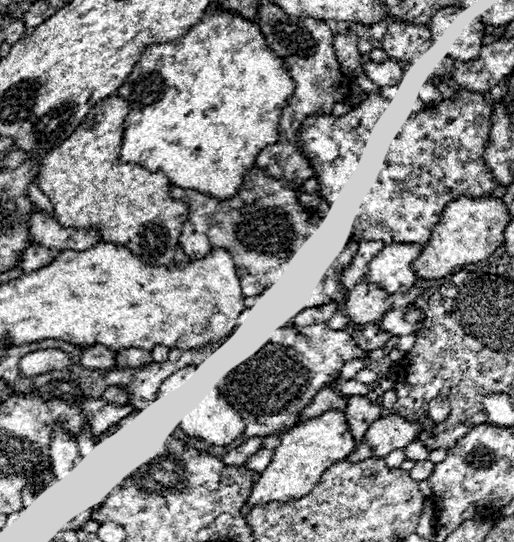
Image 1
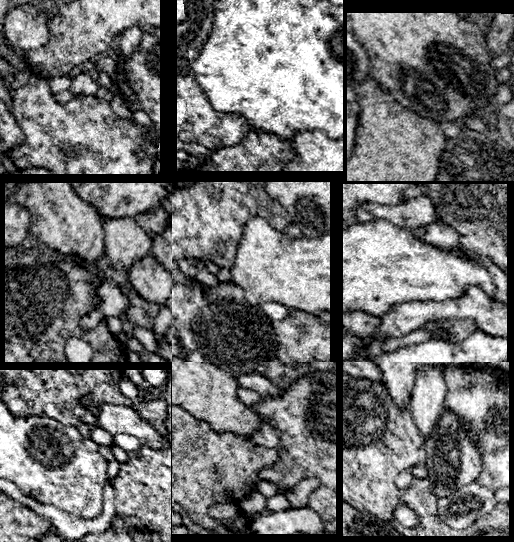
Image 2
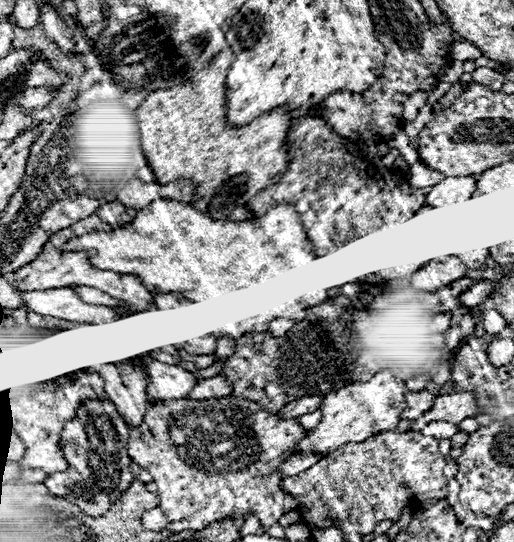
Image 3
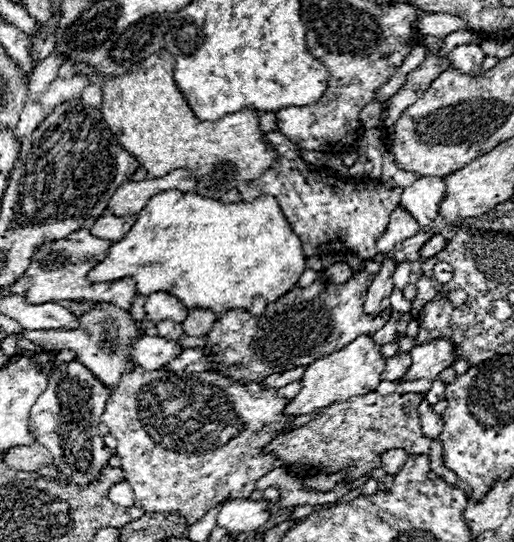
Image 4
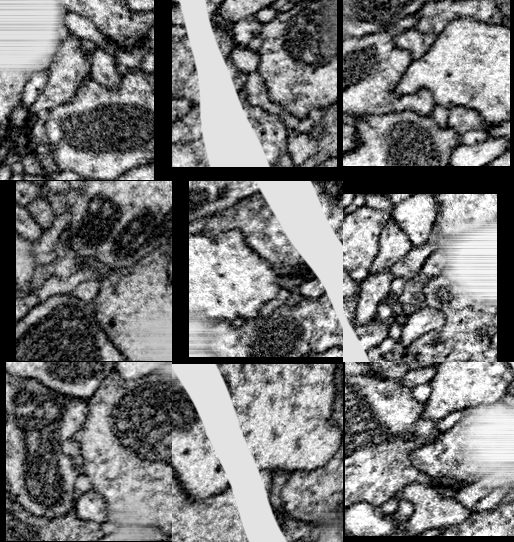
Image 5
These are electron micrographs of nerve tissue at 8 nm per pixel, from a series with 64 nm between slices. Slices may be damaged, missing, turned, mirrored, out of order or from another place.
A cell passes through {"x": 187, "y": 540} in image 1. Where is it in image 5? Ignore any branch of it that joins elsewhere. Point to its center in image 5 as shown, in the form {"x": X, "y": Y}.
{"x": 171, "y": 450}

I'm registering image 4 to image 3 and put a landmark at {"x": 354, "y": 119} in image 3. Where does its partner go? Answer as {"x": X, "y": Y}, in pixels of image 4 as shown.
{"x": 313, "y": 131}

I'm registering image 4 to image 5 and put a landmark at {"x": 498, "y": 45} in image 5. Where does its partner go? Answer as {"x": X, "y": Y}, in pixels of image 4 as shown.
{"x": 204, "y": 215}

